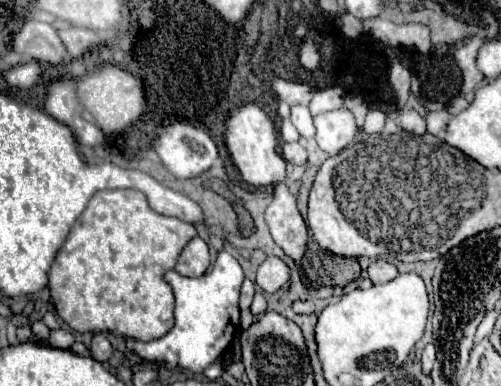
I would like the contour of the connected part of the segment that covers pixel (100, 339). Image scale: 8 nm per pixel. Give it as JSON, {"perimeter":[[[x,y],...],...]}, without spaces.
{"perimeter":[[[93,334],[93,340],[91,340],[91,356],[95,358],[95,360],[99,360],[99,362],[105,362],[105,360],[109,360],[109,356],[111,356],[111,342],[107,340],[107,336],[105,334]]]}

